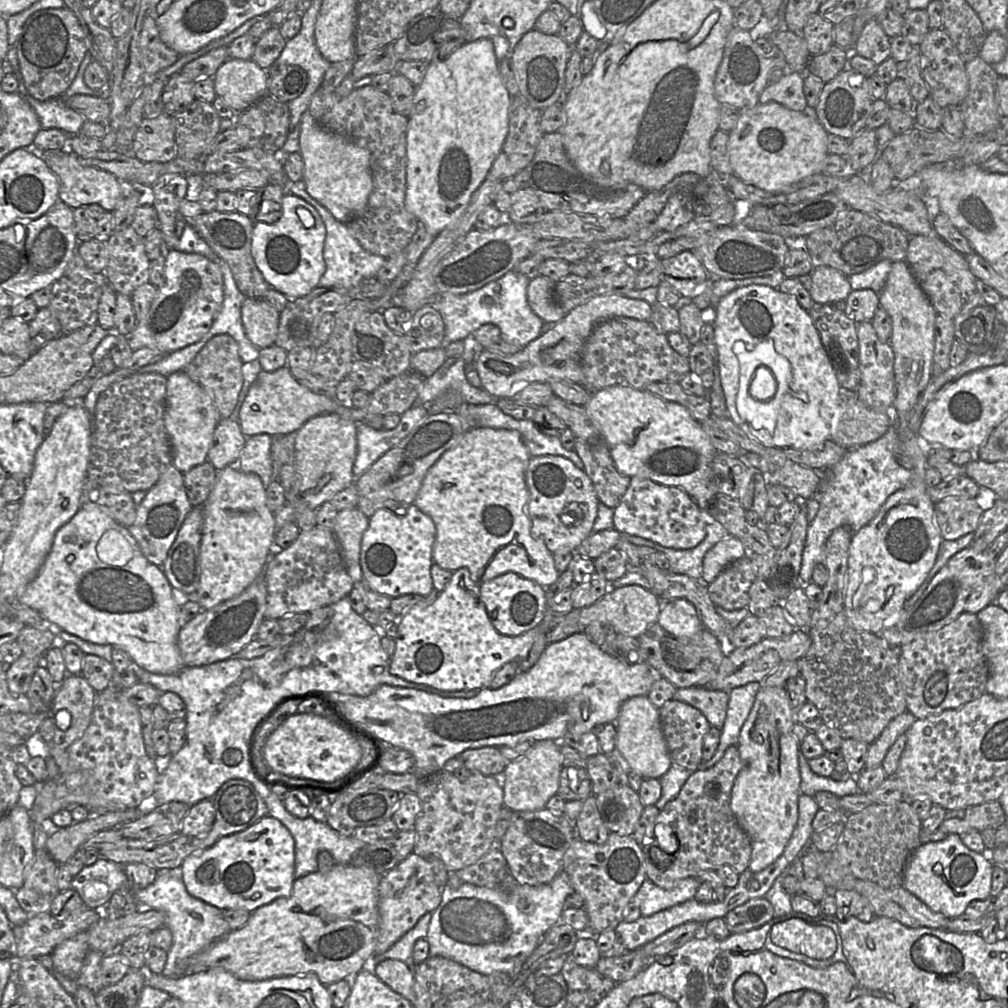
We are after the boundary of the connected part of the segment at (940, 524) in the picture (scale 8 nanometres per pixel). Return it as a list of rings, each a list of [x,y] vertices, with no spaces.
[[[948,496],[934,503],[934,520],[944,540],[974,533],[983,512],[972,497]]]

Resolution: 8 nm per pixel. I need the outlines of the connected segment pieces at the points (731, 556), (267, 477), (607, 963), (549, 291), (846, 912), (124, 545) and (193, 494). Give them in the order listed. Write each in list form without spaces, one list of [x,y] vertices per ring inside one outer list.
[[[730,535],[719,541],[704,555],[701,582],[712,583],[726,566],[743,556],[743,545],[738,538]]]
[[[266,433],[247,437],[238,459],[238,468],[244,473],[257,474],[265,488],[275,480],[271,457],[272,438]]]
[[[642,946],[619,957],[601,956],[595,969],[616,984],[634,978],[647,966],[646,952]]]
[[[537,276],[530,280],[527,289],[527,300],[532,311],[540,317],[544,323],[557,323],[562,320],[566,312],[555,300],[553,280]]]
[[[836,890],[830,891],[835,899],[838,920],[847,920],[855,917],[862,922],[870,922],[875,915],[873,908],[866,897],[856,891]]]
[[[125,527],[107,530],[99,539],[96,551],[101,561],[112,566],[123,566],[132,558],[128,539],[136,541]]]
[[[206,461],[184,473],[187,497],[193,507],[201,506],[212,491],[217,478],[217,470]]]

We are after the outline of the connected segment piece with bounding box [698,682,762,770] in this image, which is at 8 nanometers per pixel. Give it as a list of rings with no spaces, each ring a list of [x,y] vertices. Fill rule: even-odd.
[[[750,682],[729,691],[727,713],[721,729],[718,747],[712,758],[702,762],[698,768],[702,768],[702,770],[711,768],[722,758],[729,746],[737,745],[740,730],[753,707],[756,695],[761,687],[760,682]]]

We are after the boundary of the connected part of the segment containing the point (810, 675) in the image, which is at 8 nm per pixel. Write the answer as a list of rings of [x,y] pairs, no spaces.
[[[844,611],[839,612],[824,628],[811,627],[807,630],[809,636],[812,640],[811,646],[807,653],[797,660],[800,675],[804,677],[806,682],[806,698],[818,709],[823,722],[835,729],[843,739],[853,738],[863,741],[867,744],[874,742],[886,726],[890,723],[892,719],[896,716],[907,711],[906,699],[903,692],[903,684],[900,681],[900,671],[899,671],[899,655],[893,651],[893,647],[883,639],[882,637],[875,635],[863,630],[856,630],[853,628]]]

